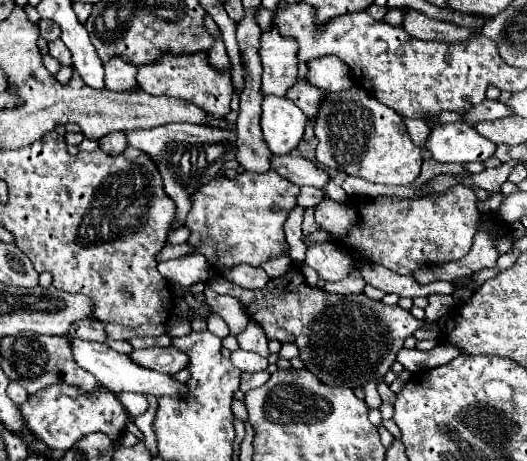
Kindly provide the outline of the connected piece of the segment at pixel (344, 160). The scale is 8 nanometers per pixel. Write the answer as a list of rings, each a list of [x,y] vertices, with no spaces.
[[[356,84],[342,92],[324,94],[312,124],[318,138],[316,160],[322,166],[392,186],[408,186],[420,174],[422,150],[410,140],[404,118]]]

